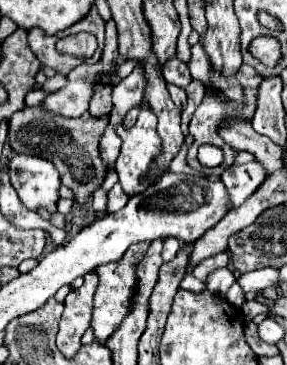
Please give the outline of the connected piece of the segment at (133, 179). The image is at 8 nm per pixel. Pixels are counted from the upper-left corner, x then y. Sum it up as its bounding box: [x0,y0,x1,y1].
[117,107,161,195]

